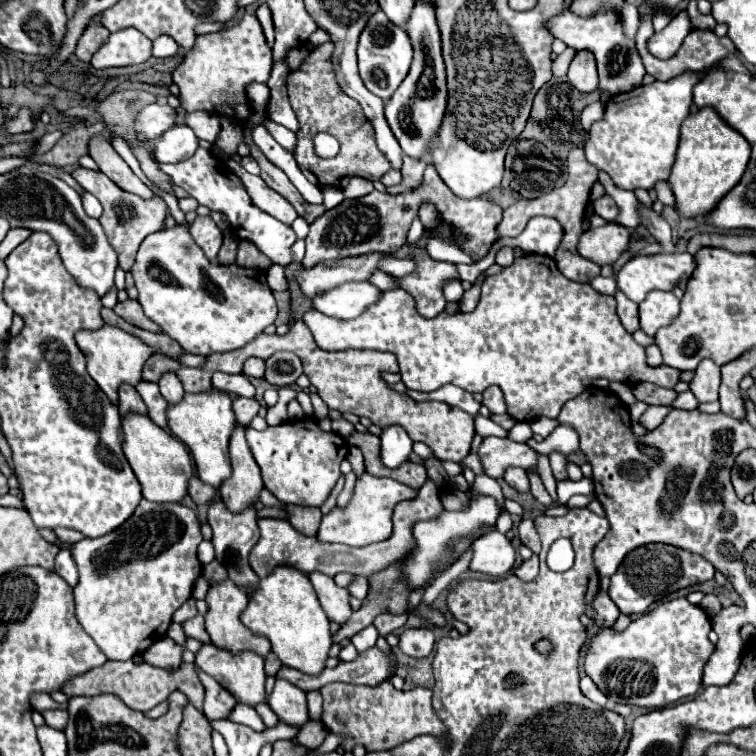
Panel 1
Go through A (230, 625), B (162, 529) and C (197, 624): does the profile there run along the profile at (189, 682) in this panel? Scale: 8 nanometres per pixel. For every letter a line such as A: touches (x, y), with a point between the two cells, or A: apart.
A: apart
B: touches (119, 660)
C: apart

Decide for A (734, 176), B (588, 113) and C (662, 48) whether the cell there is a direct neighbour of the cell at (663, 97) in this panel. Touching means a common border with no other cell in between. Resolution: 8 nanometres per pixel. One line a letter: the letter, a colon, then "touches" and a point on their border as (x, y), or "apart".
A: touches (677, 145)
B: touches (598, 119)
C: apart

